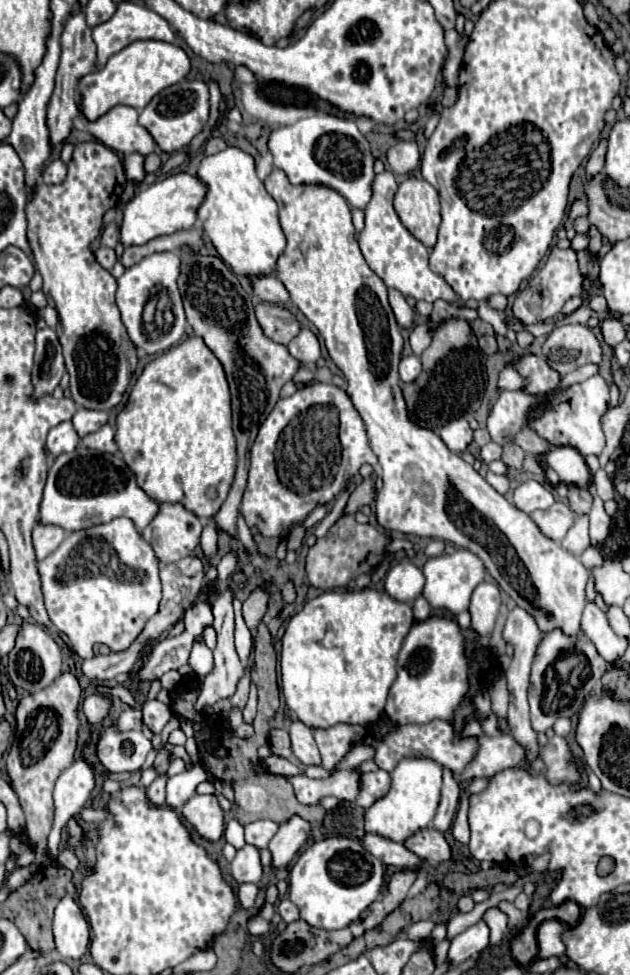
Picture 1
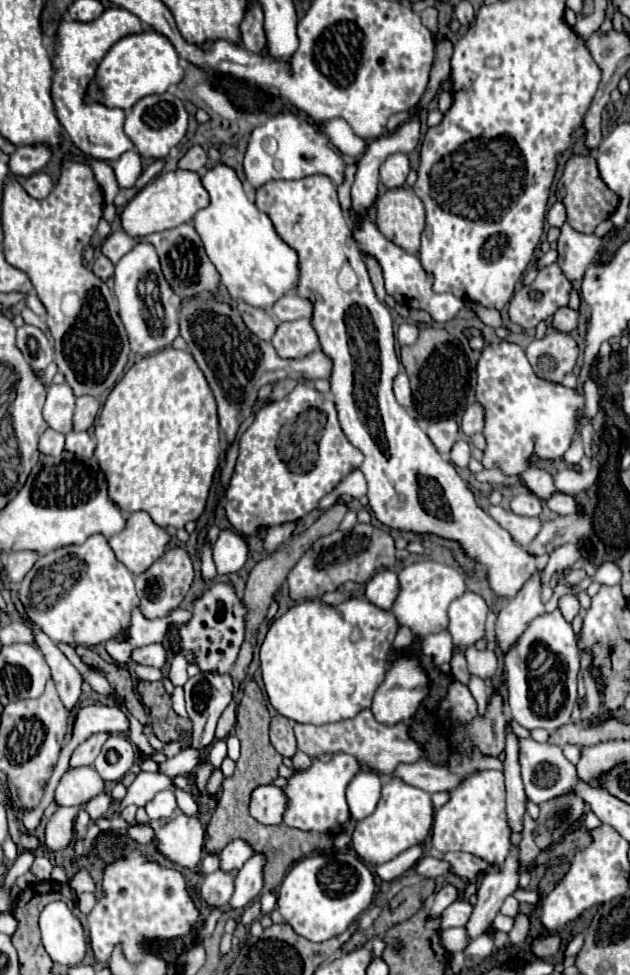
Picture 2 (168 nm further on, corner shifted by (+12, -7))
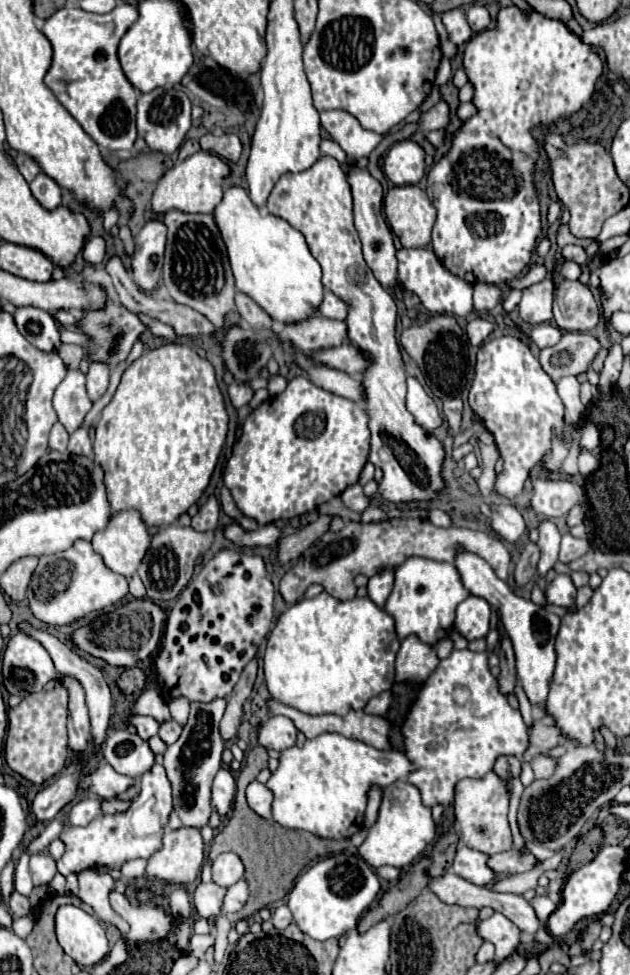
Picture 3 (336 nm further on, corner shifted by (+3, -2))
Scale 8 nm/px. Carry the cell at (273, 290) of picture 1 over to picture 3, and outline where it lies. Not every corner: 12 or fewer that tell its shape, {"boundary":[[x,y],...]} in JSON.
{"boundary":[[325,291],[319,313],[343,321],[349,313],[347,301]]}

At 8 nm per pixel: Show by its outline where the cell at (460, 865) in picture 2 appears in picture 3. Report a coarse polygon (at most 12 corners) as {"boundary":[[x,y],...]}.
{"boundary":[[529,851],[491,855],[487,865],[499,875],[529,871],[539,861]]}

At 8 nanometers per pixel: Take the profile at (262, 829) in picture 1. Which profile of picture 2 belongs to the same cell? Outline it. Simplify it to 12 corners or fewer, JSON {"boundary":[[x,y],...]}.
{"boundary":[[238,838],[218,856],[222,870],[240,870],[254,854],[252,846]]}

